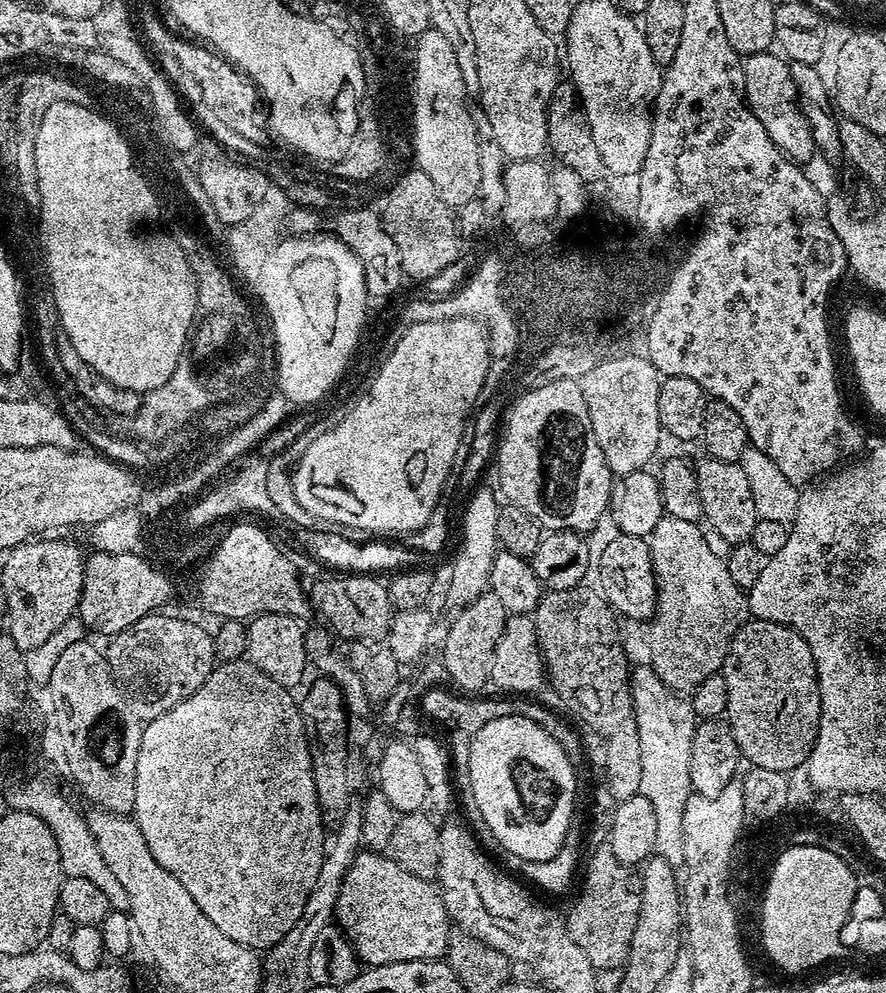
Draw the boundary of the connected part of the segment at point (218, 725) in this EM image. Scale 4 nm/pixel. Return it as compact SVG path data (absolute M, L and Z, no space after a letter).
M247 659L230 660L213 668L210 678L190 698L178 702L166 714L147 721L142 734L142 746L138 750L138 766L136 767L136 789L134 790L134 819L142 830L142 838L146 838L146 846L150 846L150 854L154 854L154 862L162 866L162 870L170 870L182 886L186 886L186 894L198 902L198 910L222 930L222 934L234 938L234 942L242 942L242 946L253 950L273 948L278 941L302 918L302 910L306 906L306 898L310 898L310 890L314 890L314 882L318 882L318 870L322 870L322 854L326 839L326 821L320 814L318 794L314 794L314 774L310 766L310 750L308 739L304 733L304 723L300 717L300 705L297 697L284 688L274 678L262 674Z

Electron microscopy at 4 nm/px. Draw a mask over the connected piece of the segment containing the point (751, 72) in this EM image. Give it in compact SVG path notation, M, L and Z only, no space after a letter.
M772 50L750 54L743 57L742 78L744 99L747 100L748 108L754 114L754 118L758 118L762 126L766 126L766 134L770 134L770 142L774 142L774 146L778 146L778 150L789 160L794 160L801 166L807 165L807 160L811 158L812 152L814 156L817 147L812 141L810 126L796 100L796 87L789 61Z

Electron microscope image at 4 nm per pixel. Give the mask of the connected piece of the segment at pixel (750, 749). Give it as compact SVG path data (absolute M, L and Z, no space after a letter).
M749 618L730 642L722 675L726 678L726 719L730 730L734 730L734 742L738 742L741 757L751 767L762 770L792 774L795 768L803 769L818 738L818 722L822 714L814 654L810 654L806 638L802 638L802 634L798 634L790 626Z

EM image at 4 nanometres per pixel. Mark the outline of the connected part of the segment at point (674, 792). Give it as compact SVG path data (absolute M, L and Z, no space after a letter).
M651 666L633 667L630 672L634 718L638 722L638 747L642 754L642 782L639 795L654 806L654 818L658 822L655 855L675 866L684 863L682 840L682 814L686 810L686 798L693 794L690 782L690 745L694 742L694 730L698 723L691 699L684 700L675 688L667 688Z

